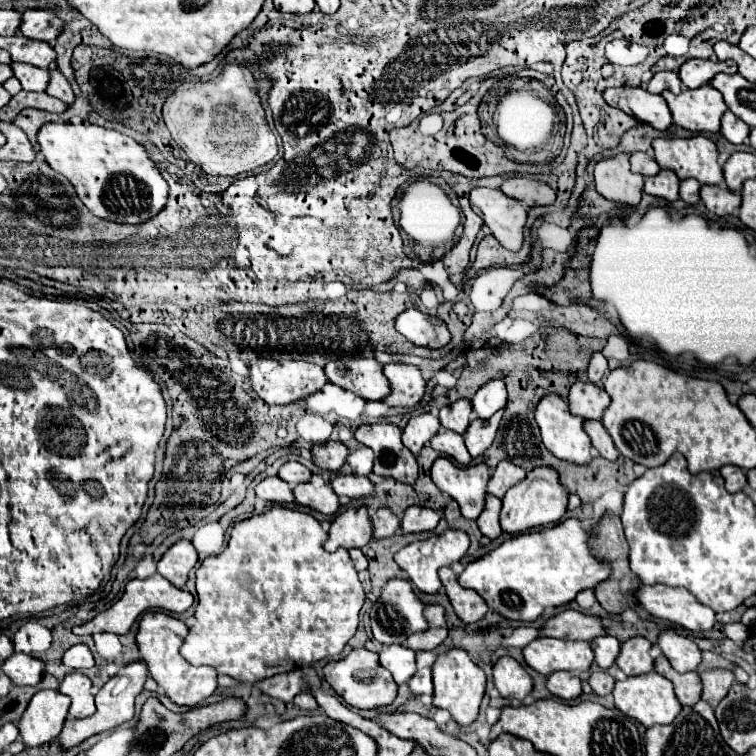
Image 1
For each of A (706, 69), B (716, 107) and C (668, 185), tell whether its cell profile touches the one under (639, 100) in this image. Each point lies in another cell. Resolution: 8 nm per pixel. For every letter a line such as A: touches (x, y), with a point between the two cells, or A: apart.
A: apart
B: touches (668, 108)
C: apart

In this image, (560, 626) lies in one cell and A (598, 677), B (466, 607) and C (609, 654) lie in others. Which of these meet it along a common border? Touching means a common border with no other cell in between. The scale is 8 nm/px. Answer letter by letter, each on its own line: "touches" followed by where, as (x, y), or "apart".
A: apart
B: apart
C: touches (598, 636)

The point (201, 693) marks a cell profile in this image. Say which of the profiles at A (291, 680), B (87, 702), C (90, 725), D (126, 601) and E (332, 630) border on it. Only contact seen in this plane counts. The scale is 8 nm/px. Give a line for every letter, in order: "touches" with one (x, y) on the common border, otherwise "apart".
A: apart
B: apart
C: touches (146, 666)
D: touches (154, 610)
E: touches (188, 660)

